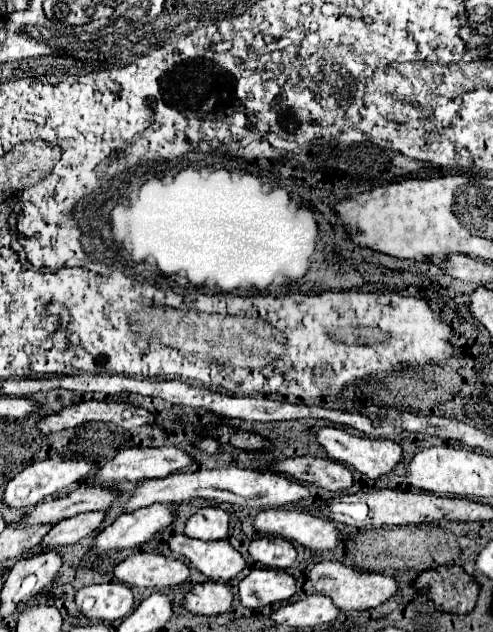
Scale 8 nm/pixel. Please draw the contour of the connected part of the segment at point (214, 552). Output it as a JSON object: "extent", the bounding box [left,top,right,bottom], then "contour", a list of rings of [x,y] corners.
{"extent":[168,534,246,582],"contour":[[[172,534],[168,546],[178,558],[186,558],[210,580],[228,582],[246,566],[242,554],[234,550],[228,540],[204,542],[186,534]]]}

